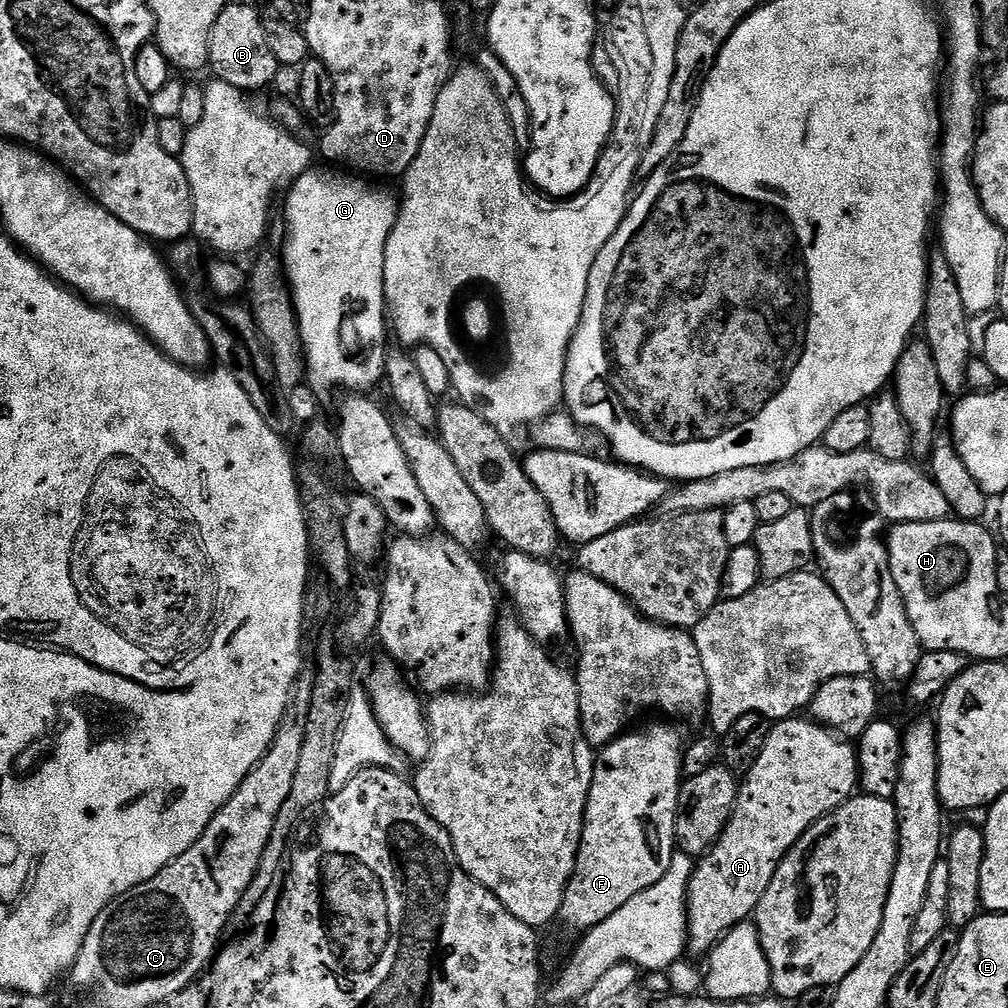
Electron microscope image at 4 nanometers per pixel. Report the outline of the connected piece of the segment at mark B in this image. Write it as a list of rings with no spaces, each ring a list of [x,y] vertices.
[[[225,3],[222,14],[218,14],[210,30],[208,47],[208,64],[213,72],[211,75],[239,88],[245,94],[252,94],[255,88],[264,88],[274,83],[276,75],[282,72],[278,58],[274,58],[274,50],[270,50],[270,42],[266,42],[264,20],[254,8],[251,3],[246,6]]]

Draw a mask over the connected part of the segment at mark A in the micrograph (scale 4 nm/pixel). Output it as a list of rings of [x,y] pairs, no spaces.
[[[789,718],[773,723],[766,746],[758,754],[758,762],[743,777],[736,809],[724,827],[724,833],[710,851],[699,857],[688,886],[688,942],[689,953],[707,957],[717,942],[727,936],[734,926],[745,923],[755,913],[762,894],[770,886],[780,863],[810,830],[814,822],[835,813],[857,795],[860,783],[860,758],[855,747],[835,731],[811,718]]]

